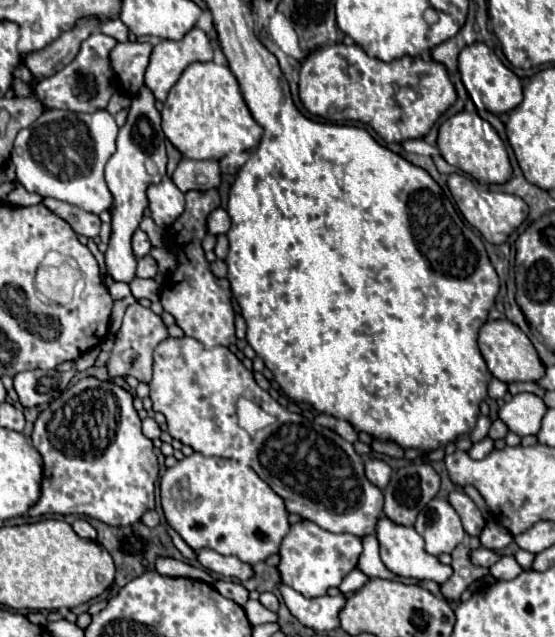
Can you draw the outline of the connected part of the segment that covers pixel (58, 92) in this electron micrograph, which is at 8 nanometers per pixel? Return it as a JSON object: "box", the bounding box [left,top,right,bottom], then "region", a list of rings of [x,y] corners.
{"box":[36,31,116,113],"region":[[[100,31],[92,33],[88,39],[82,41],[80,53],[72,63],[68,63],[62,71],[58,71],[52,77],[46,77],[36,85],[36,95],[38,99],[48,107],[48,109],[68,109],[76,113],[94,113],[100,111],[108,105],[110,97],[116,93],[114,77],[110,73],[110,63],[108,63],[108,53],[116,45],[116,39],[110,35],[104,35]]]}

